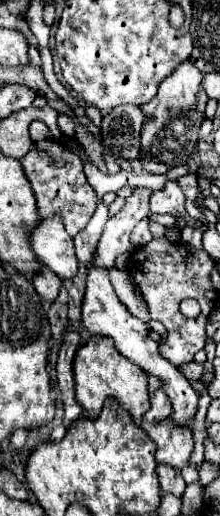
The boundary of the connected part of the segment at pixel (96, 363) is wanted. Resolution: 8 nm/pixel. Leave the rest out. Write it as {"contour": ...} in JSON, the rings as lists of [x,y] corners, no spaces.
{"contour":[[[92,336],[86,344],[82,344],[74,356],[72,372],[74,372],[74,384],[76,384],[76,400],[80,402],[80,406],[86,410],[90,418],[96,418],[96,414],[100,414],[106,396],[116,396],[120,406],[132,414],[136,424],[140,424],[140,414],[148,410],[146,374],[138,366],[128,362],[128,358],[124,358],[114,348],[112,338]]]}

